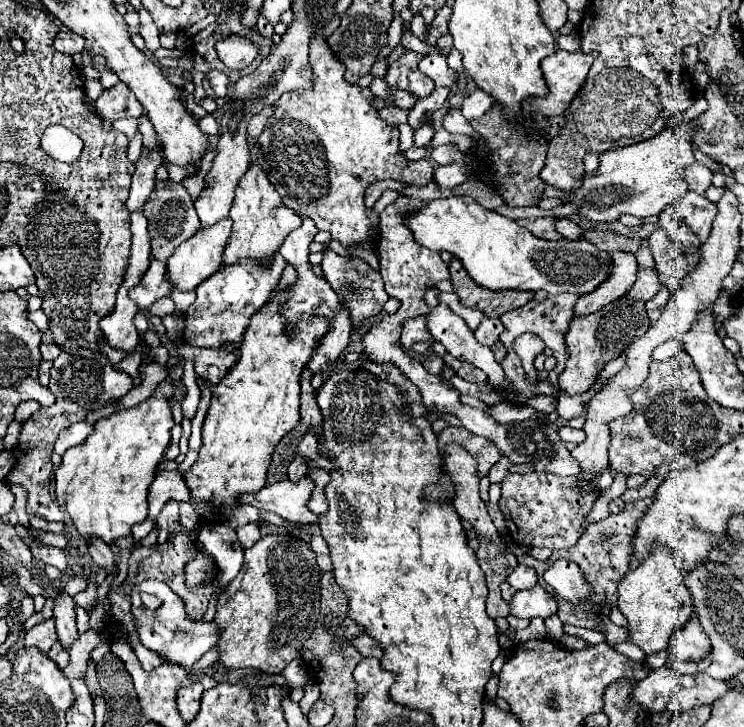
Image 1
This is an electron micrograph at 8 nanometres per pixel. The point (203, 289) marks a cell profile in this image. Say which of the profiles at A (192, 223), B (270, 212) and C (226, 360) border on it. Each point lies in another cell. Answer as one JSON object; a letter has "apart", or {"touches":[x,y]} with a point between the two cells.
{"A":"apart","B":{"touches":[252,260]},"C":{"touches":[202,347]}}

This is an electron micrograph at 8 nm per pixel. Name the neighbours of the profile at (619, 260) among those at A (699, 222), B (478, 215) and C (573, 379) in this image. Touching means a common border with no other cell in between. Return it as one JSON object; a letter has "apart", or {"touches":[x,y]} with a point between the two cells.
{"A":"apart","B":{"touches":[604,280]},"C":{"touches":[601,308]}}

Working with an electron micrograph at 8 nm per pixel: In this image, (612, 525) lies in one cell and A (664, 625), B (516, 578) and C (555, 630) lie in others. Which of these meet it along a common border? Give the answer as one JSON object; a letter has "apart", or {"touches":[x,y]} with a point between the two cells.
{"A":{"touches":[618,584]},"B":{"touches":[533,568]},"C":{"touches":[559,618]}}

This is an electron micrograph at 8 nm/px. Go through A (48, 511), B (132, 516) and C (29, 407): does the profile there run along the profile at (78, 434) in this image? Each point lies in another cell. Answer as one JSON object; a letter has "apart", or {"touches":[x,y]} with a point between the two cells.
{"A":{"touches":[63,429]},"B":{"touches":[80,442]},"C":"apart"}

